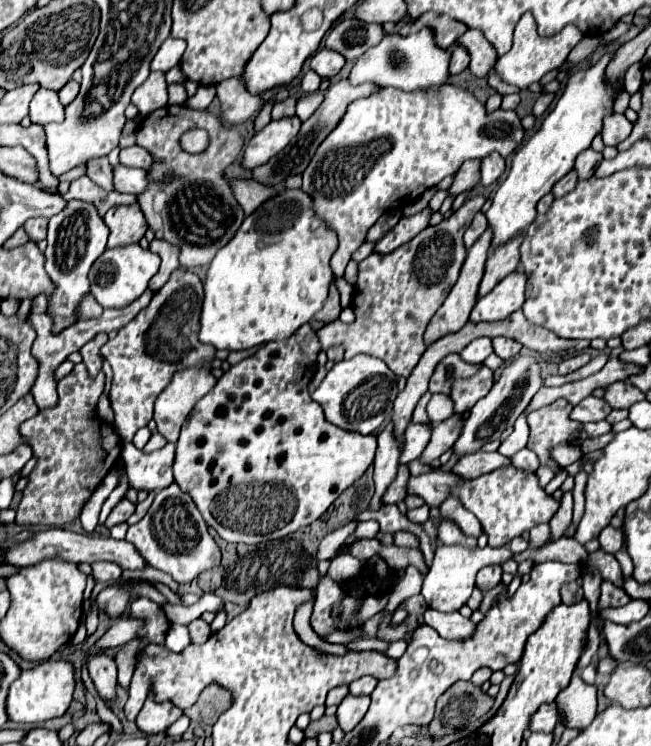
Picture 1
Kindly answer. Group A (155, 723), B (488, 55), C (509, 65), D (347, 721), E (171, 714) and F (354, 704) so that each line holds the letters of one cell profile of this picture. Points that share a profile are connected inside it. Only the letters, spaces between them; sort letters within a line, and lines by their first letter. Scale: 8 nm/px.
A E
B
C
D F

